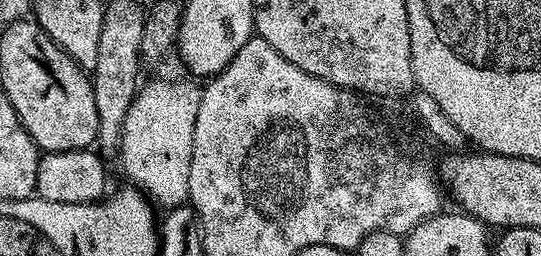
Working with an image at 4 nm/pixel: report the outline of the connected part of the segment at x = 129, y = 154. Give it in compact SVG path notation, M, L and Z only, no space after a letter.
M151 80L142 85L136 91L128 113L125 114L125 122L121 130L121 138L119 139L119 147L117 149L117 160L123 163L123 172L128 176L130 183L144 193L152 205L159 210L170 210L173 208L182 208L189 201L189 162L193 158L193 134L197 126L197 110L199 109L199 98L201 95L200 89L194 88L191 84L182 84L179 80Z

